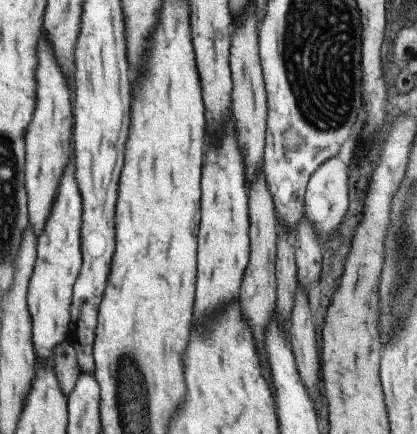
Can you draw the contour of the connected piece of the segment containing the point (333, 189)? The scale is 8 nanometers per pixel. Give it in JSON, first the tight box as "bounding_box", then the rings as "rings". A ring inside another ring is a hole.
{"bounding_box":[302,156,347,241],"rings":[[[333,156],[316,168],[307,182],[302,208],[304,217],[312,227],[318,241],[321,239],[319,236],[325,238],[333,231],[337,231],[347,211],[347,166],[345,163]]]}

